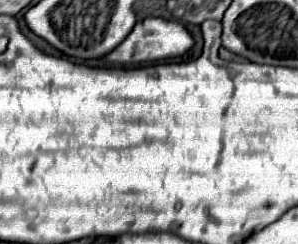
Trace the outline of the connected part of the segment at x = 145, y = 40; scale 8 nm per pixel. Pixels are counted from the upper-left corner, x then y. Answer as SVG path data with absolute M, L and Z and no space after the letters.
M145 18L135 24L131 34L119 44L119 48L115 48L111 54L107 54L105 60L111 64L119 64L119 66L135 66L135 64L143 64L143 62L157 62L157 60L165 60L165 58L183 56L185 52L189 52L193 48L193 44L195 44L193 36L179 22L163 20L163 18Z

